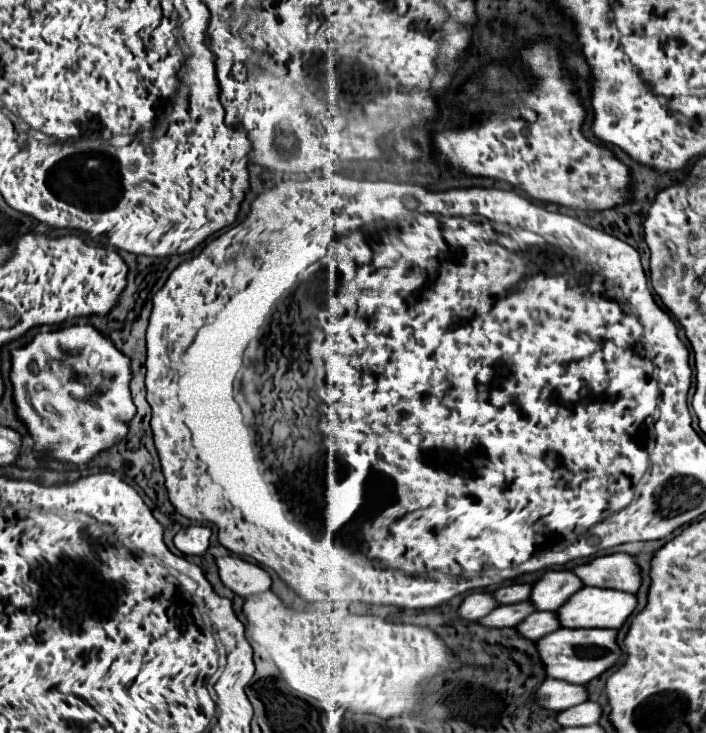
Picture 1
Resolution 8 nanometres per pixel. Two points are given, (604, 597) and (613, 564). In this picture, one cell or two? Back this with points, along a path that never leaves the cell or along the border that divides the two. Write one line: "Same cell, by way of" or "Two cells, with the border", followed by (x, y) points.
Two cells, with the border (585, 586), (594, 586), (597, 588), (612, 588), (613, 590), (622, 590), (625, 592), (635, 593)

